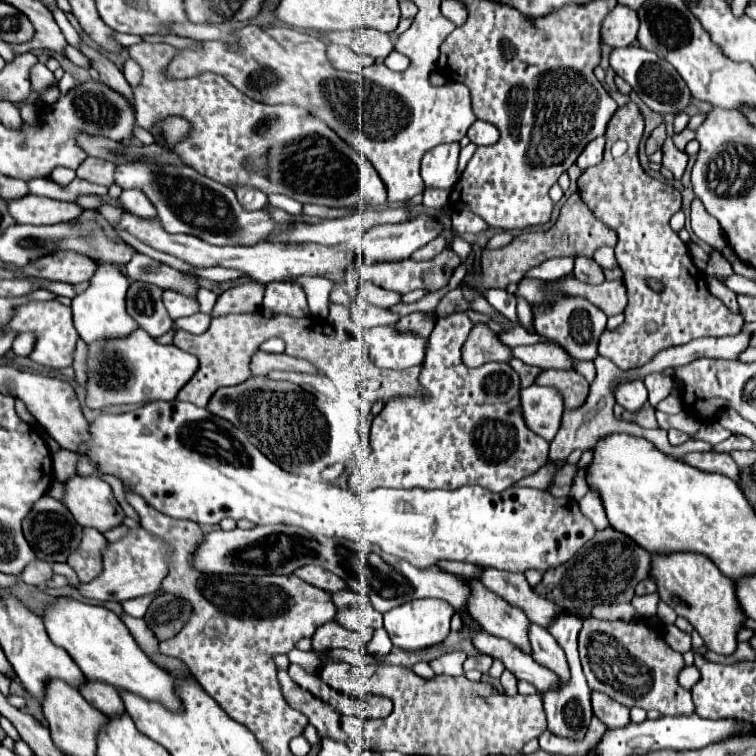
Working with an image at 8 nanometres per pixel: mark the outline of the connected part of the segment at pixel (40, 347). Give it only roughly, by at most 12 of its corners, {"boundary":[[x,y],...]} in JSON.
{"boundary":[[21,306],[5,330],[35,332],[31,360],[49,368],[73,362],[79,338],[71,308]]}

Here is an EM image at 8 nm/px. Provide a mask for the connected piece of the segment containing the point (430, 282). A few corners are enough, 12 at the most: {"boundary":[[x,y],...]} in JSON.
{"boundary":[[445,248],[427,262],[379,262],[379,288],[445,288],[461,264]]}

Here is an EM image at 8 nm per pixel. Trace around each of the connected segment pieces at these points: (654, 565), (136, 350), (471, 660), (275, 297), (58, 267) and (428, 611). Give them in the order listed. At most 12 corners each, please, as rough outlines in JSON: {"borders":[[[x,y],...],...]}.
{"borders":[[[695,552],[651,554],[659,598],[733,654],[735,584]],[[145,330],[87,352],[91,410],[173,400],[199,360]],[[487,655],[469,656],[463,664],[468,670],[487,672],[493,658]],[[267,284],[269,316],[309,316],[303,288]],[[81,254],[39,258],[21,270],[35,278],[79,284],[95,262]],[[425,598],[385,612],[393,646],[423,650],[449,636],[455,610]]]}

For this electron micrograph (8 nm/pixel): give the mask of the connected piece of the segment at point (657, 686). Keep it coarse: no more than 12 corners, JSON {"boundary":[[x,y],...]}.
{"boundary":[[583,620],[591,690],[695,712],[683,654],[645,620]]}

